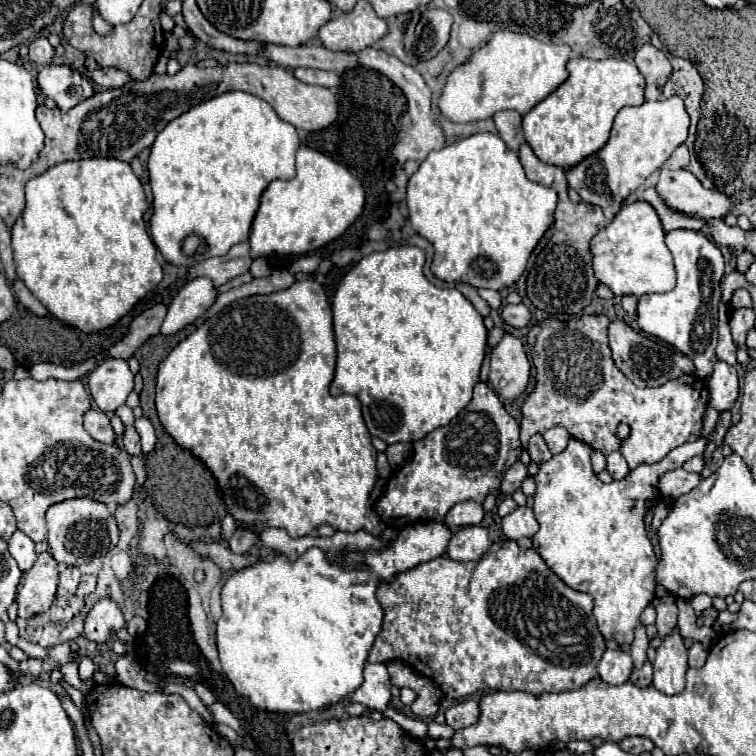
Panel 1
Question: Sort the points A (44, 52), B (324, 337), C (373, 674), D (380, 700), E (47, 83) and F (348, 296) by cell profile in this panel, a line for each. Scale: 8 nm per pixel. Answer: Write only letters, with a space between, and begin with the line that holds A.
A
B
C D
E
F

